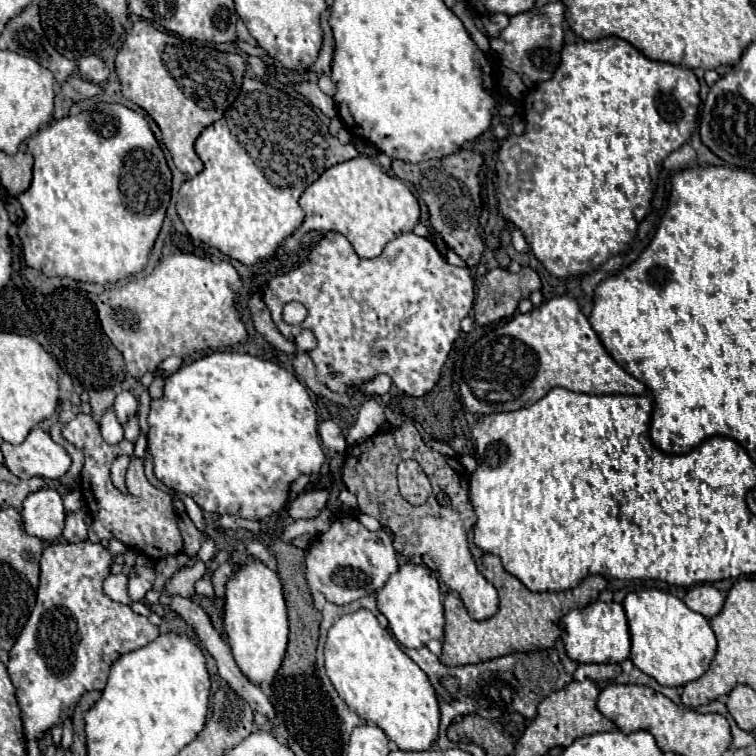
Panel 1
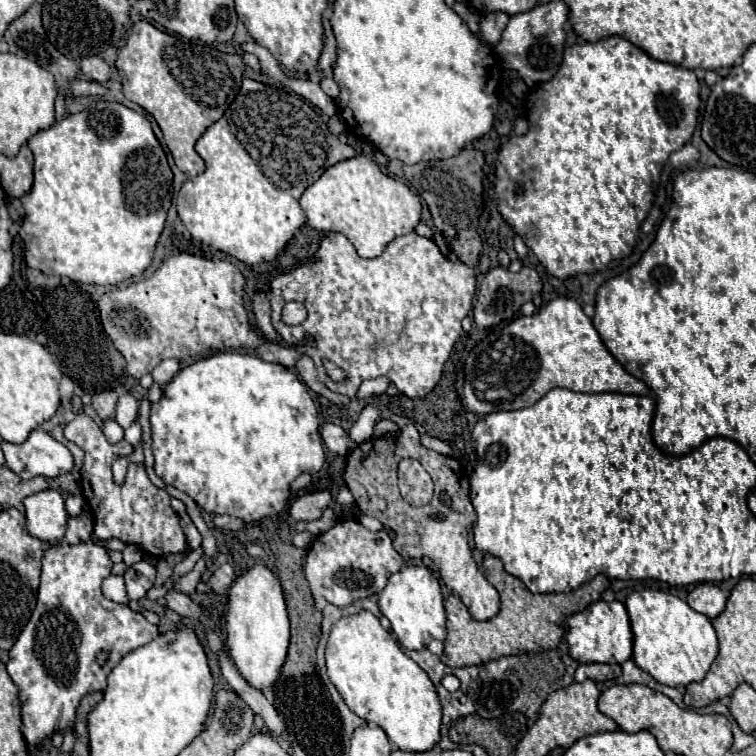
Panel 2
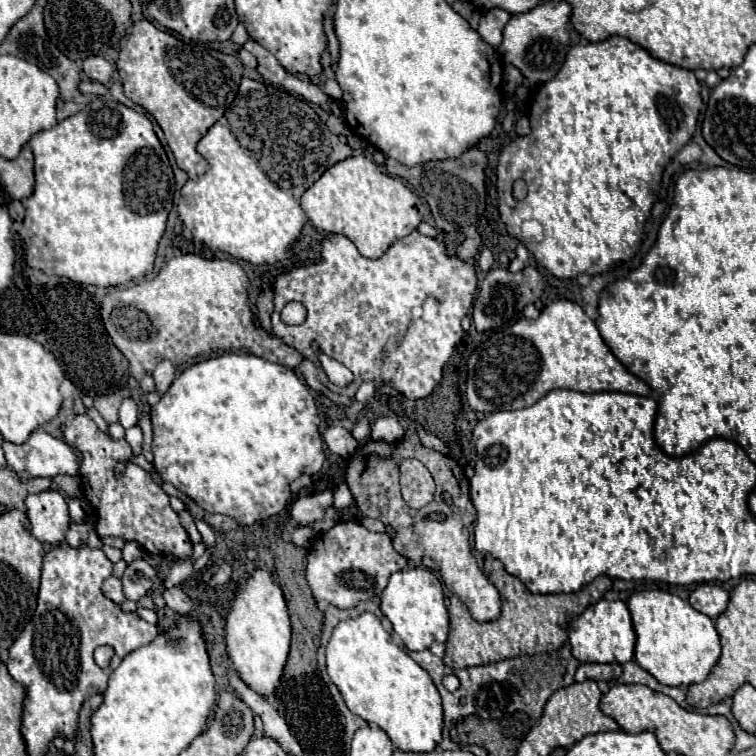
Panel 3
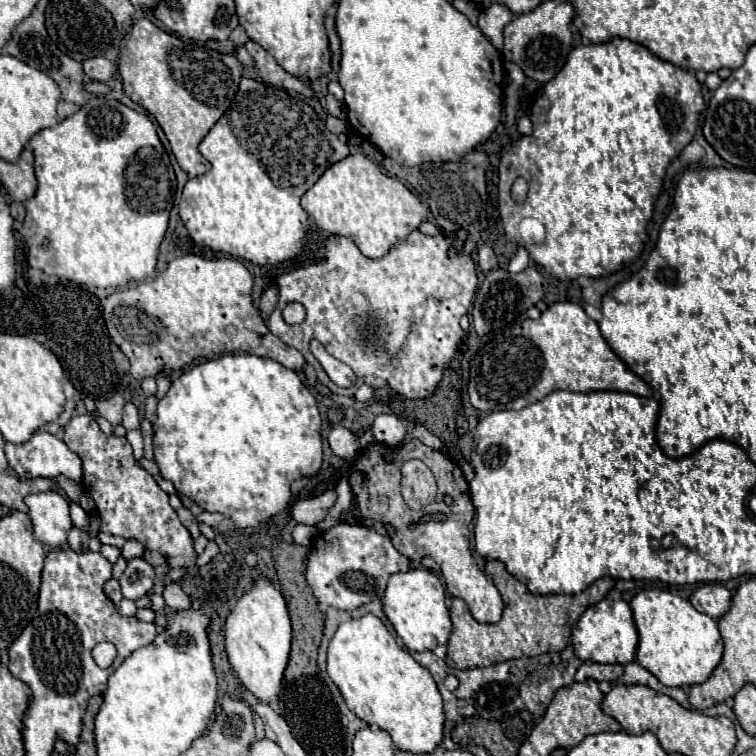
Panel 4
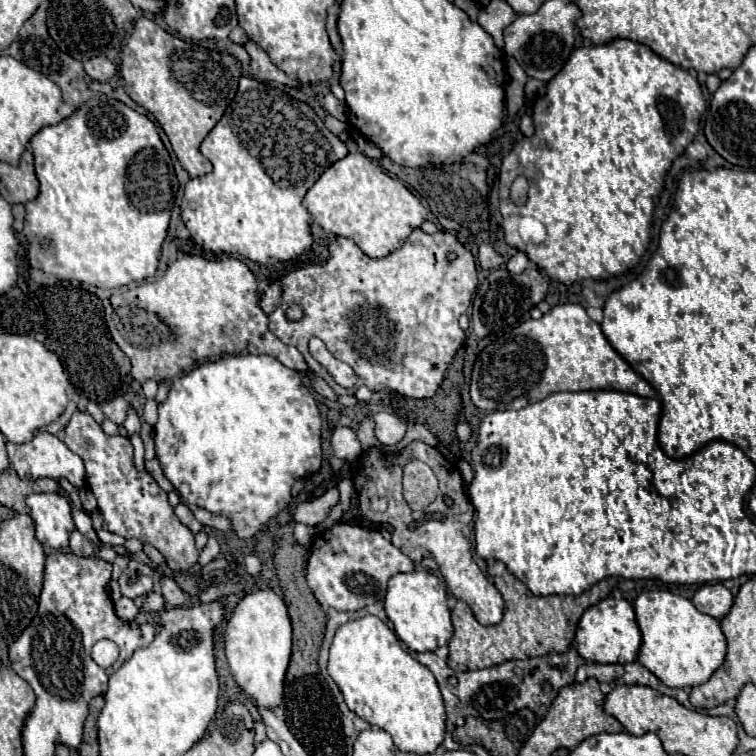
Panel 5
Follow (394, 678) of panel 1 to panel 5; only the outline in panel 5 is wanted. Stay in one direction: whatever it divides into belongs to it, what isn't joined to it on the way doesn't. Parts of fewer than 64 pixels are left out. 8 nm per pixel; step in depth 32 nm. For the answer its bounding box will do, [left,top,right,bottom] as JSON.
[328,614,446,754]

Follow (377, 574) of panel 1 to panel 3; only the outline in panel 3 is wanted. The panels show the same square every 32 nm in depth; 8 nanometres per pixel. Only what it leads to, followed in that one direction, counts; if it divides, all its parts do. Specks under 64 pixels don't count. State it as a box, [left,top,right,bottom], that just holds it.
[306,522,406,608]

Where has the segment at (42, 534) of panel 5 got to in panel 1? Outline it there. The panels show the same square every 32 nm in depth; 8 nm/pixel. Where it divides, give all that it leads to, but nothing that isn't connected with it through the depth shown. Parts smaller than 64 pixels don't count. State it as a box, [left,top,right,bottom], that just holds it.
[22,488,64,542]

